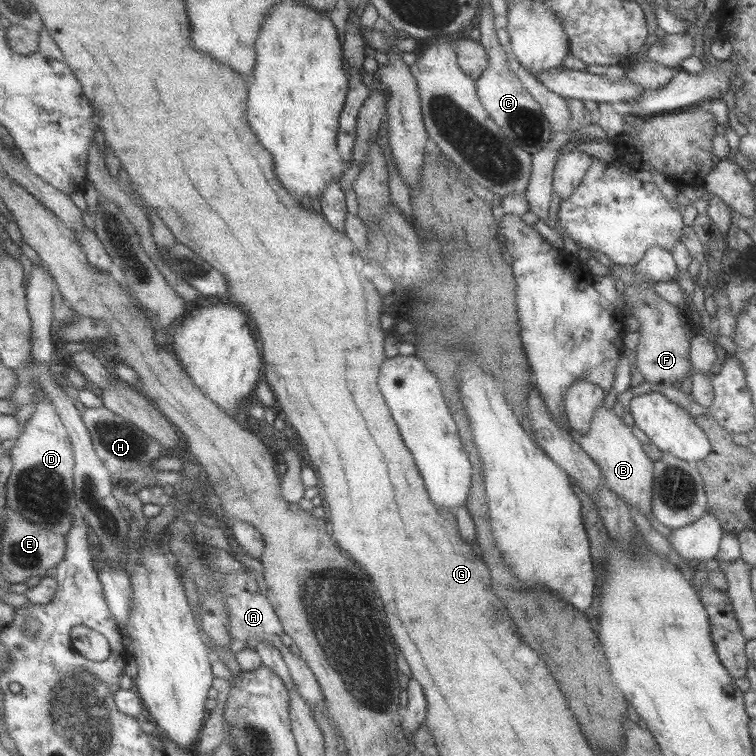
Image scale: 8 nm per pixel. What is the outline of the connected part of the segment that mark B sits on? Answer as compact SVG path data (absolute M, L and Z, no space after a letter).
M601 406L593 411L587 433L583 436L574 434L572 440L580 445L581 450L591 460L594 460L602 472L604 485L617 495L617 499L621 499L628 508L631 507L631 510L635 509L644 517L651 518L652 464L654 462L643 452L642 444L633 436L630 429L611 409L607 410Z

